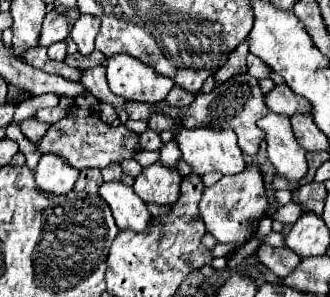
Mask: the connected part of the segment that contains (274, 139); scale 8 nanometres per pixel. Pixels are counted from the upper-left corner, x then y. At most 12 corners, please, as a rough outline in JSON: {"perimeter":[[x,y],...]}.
{"perimeter":[[270,112],[268,158],[286,182],[308,172],[306,150],[294,138],[290,118]]}

